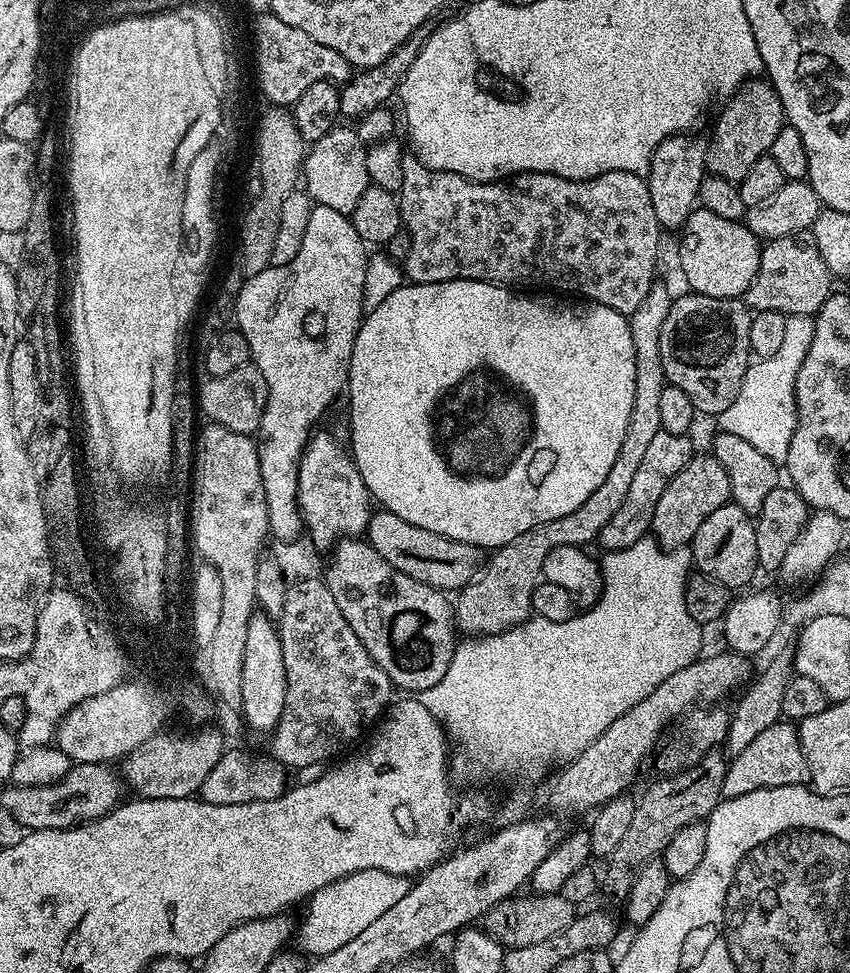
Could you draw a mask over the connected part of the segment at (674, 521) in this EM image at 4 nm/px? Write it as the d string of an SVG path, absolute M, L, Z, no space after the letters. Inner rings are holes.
M711 454L693 455L692 460L686 462L674 478L670 478L670 486L662 490L662 498L658 498L658 506L654 506L651 535L661 548L671 550L691 545L698 526L702 526L702 522L714 514L718 506L729 503L731 498L730 480L726 478L722 462Z

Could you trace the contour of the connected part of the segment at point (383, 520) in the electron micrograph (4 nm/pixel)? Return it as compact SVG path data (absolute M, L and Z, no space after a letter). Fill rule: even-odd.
M387 510L373 511L368 519L366 539L368 545L382 554L390 566L394 566L394 570L402 570L402 574L410 574L410 578L431 588L438 588L445 594L459 592L476 577L482 567L481 549L473 544L434 534L434 530L422 530L422 526L410 526L410 522Z

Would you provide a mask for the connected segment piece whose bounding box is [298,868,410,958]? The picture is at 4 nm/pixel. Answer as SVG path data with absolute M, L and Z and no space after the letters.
M362 870L355 872L349 876L335 880L328 887L324 887L309 899L307 903L308 913L305 914L302 920L302 926L298 928L298 936L300 932L301 949L310 956L322 957L326 953L332 953L350 942L355 935L366 930L366 926L370 926L370 922L374 922L374 918L378 918L381 914L386 914L386 910L390 910L390 906L394 906L401 898L406 898L410 887L409 877L406 876L391 876L382 870Z

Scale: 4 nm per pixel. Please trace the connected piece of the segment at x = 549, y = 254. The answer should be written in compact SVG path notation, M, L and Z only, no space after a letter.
M414 154L405 155L402 162L402 186L398 193L400 202L400 219L403 227L410 234L410 254L402 262L402 271L413 284L433 284L434 282L450 282L451 280L481 280L487 284L511 286L520 290L551 290L556 294L577 292L577 297L585 301L610 306L610 310L618 310L623 316L631 317L638 306L642 306L642 298L652 289L656 271L656 255L662 239L662 229L655 217L653 203L650 198L648 181L643 175L635 172L607 172L598 174L589 180L567 180L554 174L541 172L521 172L520 175L491 184L479 184L476 180L467 180L453 172L439 172L428 168Z

